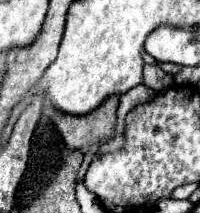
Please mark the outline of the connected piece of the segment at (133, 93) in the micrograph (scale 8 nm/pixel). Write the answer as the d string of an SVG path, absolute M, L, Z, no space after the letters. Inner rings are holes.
M139 85L119 96L114 138L123 132L125 127L125 117L128 111L137 104L151 101L155 96L156 92L145 85Z

